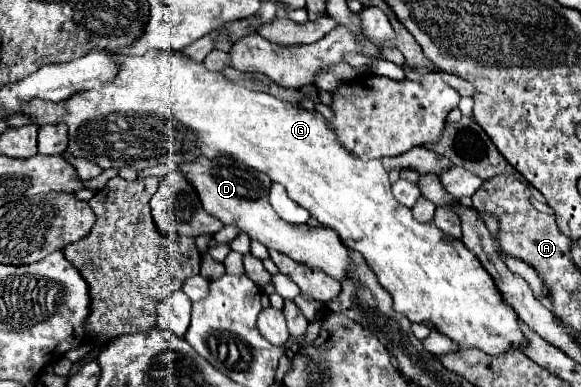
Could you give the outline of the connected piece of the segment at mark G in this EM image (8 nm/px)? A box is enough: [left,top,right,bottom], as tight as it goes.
[22,52,524,356]

